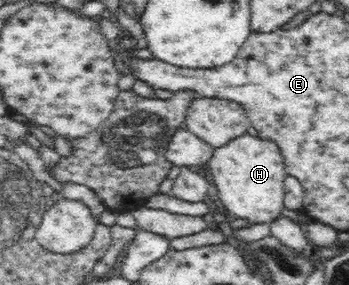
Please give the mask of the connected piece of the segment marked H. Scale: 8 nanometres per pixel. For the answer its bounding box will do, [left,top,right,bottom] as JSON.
[206,136,287,224]

